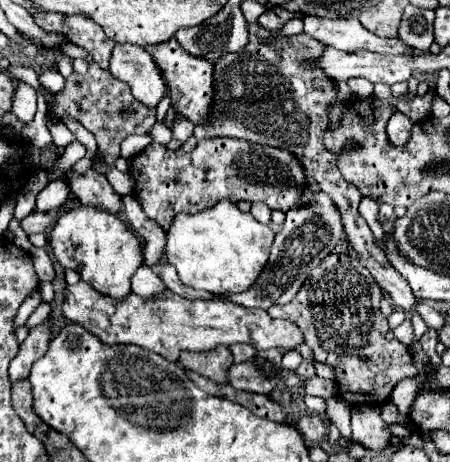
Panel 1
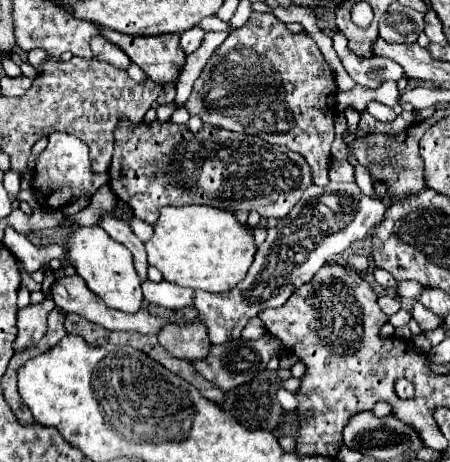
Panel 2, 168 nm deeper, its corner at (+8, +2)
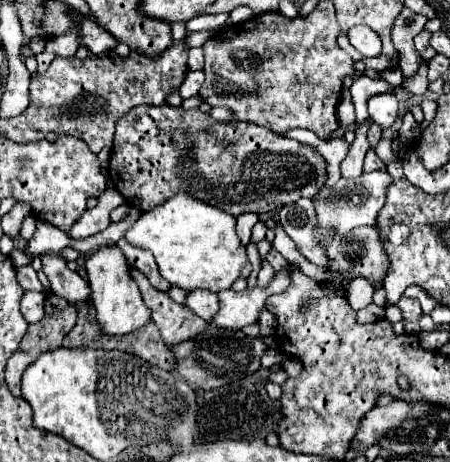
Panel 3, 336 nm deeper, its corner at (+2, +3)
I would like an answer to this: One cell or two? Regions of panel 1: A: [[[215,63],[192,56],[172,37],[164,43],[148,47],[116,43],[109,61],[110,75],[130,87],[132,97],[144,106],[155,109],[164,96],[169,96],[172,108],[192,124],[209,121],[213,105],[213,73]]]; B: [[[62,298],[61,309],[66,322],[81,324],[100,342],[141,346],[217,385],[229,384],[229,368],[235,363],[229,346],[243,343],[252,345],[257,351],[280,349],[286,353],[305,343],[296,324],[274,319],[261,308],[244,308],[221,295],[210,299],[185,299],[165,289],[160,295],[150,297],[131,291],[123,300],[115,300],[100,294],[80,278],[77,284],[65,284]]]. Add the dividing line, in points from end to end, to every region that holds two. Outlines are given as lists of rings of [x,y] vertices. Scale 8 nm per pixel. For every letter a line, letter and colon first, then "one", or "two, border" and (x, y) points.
A: two, border (145, 47), (145, 50), (163, 74), (168, 95)
B: two, border (228, 347), (219, 345), (207, 351), (183, 351), (178, 356), (179, 362)

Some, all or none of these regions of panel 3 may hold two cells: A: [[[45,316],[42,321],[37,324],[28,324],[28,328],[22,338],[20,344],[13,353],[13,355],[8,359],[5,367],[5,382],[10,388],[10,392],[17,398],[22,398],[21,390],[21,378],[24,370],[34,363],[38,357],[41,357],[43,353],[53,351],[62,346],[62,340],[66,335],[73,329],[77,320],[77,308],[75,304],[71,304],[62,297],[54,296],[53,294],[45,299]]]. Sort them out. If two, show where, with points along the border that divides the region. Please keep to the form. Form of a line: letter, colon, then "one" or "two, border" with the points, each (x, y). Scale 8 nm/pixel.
A: one

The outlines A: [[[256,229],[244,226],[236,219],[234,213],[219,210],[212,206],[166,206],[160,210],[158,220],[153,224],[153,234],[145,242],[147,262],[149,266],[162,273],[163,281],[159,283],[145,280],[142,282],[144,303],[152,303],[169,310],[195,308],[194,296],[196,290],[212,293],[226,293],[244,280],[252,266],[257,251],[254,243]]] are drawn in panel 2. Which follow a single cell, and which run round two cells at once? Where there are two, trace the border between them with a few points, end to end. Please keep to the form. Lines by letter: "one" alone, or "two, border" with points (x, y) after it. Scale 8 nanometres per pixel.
A: two, border (163, 281), (176, 283), (181, 286), (189, 286), (195, 290)

